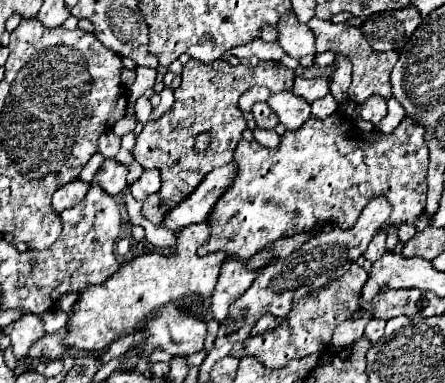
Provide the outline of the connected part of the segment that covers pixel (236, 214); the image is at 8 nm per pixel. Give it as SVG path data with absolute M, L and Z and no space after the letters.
M331 114L329 118L321 120L311 116L301 130L289 132L281 136L281 144L277 150L267 150L261 144L241 140L235 150L235 182L219 196L215 202L211 214L209 214L209 226L211 226L211 238L199 248L201 254L209 252L227 252L229 264L221 266L219 280L215 286L215 292L211 296L211 316L217 322L223 322L227 318L227 308L247 290L247 284L255 280L253 270L245 268L245 260L249 260L255 252L263 250L267 244L291 236L299 230L309 230L319 226L321 222L339 222L341 226L351 226L355 218L359 218L359 210L373 198L384 195L391 198L393 212L383 224L383 230L388 226L397 226L399 222L413 224L421 212L425 210L425 192L427 192L427 164L429 164L429 152L427 144L423 140L423 126L413 124L409 118L403 118L403 122L391 132L359 132L351 120L341 118L339 114Z

